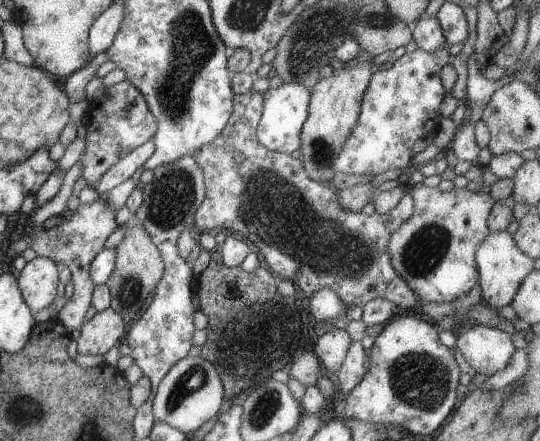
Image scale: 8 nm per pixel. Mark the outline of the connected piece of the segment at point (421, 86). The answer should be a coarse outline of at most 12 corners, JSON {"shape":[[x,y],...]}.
{"shape":[[417,47],[371,76],[333,173],[410,169],[433,133],[453,64],[467,58]]}

